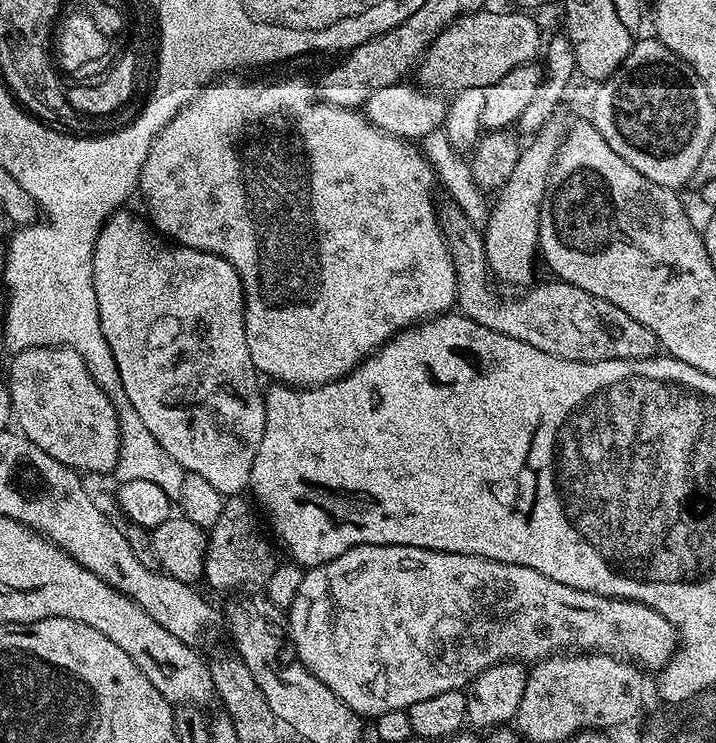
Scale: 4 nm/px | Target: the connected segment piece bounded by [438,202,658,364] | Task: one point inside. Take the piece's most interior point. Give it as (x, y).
(559, 319)

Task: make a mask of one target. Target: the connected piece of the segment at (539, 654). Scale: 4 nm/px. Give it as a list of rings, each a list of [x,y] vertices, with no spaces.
[[[389,544],[354,546],[346,550],[346,554],[338,554],[338,558],[322,566],[307,569],[302,578],[302,586],[298,586],[298,594],[294,594],[292,607],[287,609],[286,628],[290,633],[291,647],[292,644],[296,647],[295,659],[304,665],[307,672],[314,674],[318,682],[326,682],[326,686],[330,686],[330,690],[334,690],[334,694],[338,694],[338,698],[342,698],[342,702],[346,702],[346,706],[350,706],[350,710],[354,710],[362,718],[375,718],[390,710],[407,710],[414,706],[414,702],[434,698],[434,694],[446,694],[446,690],[467,689],[478,674],[495,664],[535,662],[565,650],[595,650],[605,654],[623,654],[631,663],[656,674],[671,662],[678,647],[676,628],[670,626],[670,622],[666,622],[666,618],[662,618],[658,610],[645,604],[599,596],[593,592],[578,590],[574,586],[562,586],[562,582],[554,582],[554,578],[546,578],[546,574],[538,574],[538,570],[530,570],[530,566],[514,566],[510,562],[498,562],[481,556],[435,552],[418,546]]]

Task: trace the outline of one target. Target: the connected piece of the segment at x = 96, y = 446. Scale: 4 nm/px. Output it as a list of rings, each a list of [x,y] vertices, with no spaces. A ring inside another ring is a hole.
[[[27,348],[26,350],[15,353],[11,359],[12,361],[8,364],[6,383],[8,393],[12,399],[14,424],[22,435],[30,442],[34,442],[34,446],[46,450],[46,454],[50,454],[50,458],[54,458],[59,464],[65,464],[68,468],[74,468],[81,474],[87,474],[87,472],[111,473],[115,469],[118,458],[120,457],[120,419],[116,416],[116,407],[109,402],[108,395],[100,389],[98,382],[94,382],[90,370],[86,370],[84,359],[69,348]]]

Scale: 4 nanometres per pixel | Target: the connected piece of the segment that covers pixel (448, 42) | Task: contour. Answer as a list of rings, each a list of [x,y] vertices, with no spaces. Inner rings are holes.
[[[511,10],[512,12],[466,12],[459,16],[452,24],[447,24],[434,38],[434,42],[424,52],[414,76],[417,76],[419,87],[437,94],[455,94],[471,88],[488,88],[498,78],[506,78],[510,70],[523,64],[533,63],[541,55],[542,40],[540,44],[540,28],[536,25],[535,15],[524,10]]]

